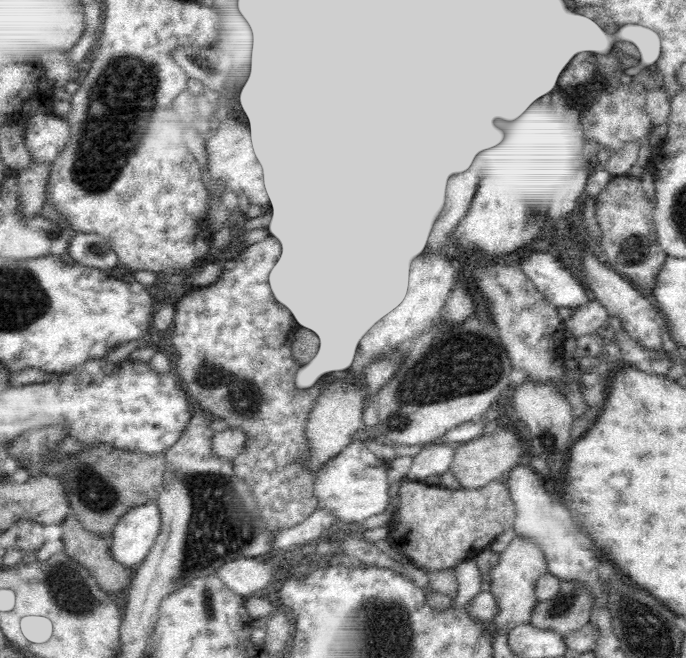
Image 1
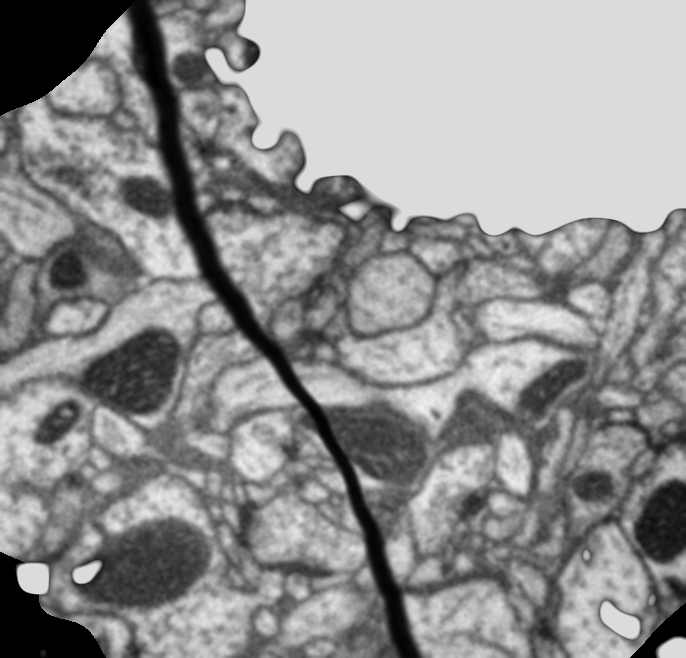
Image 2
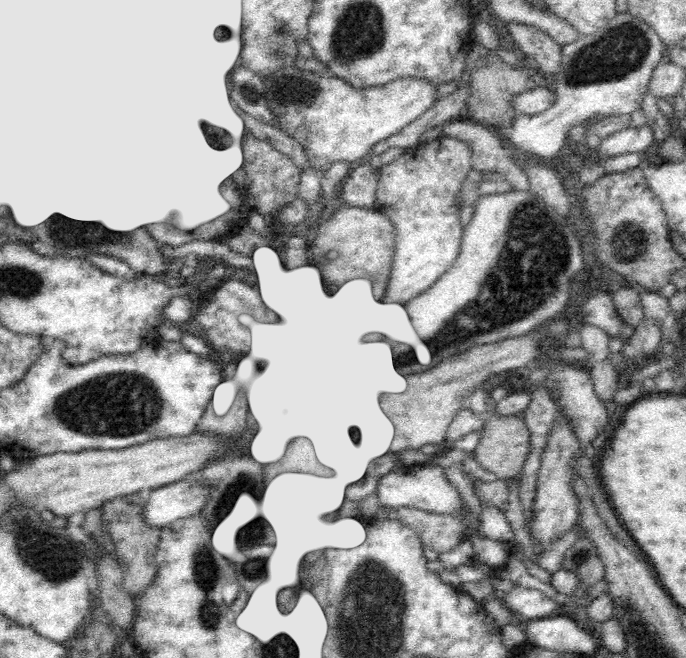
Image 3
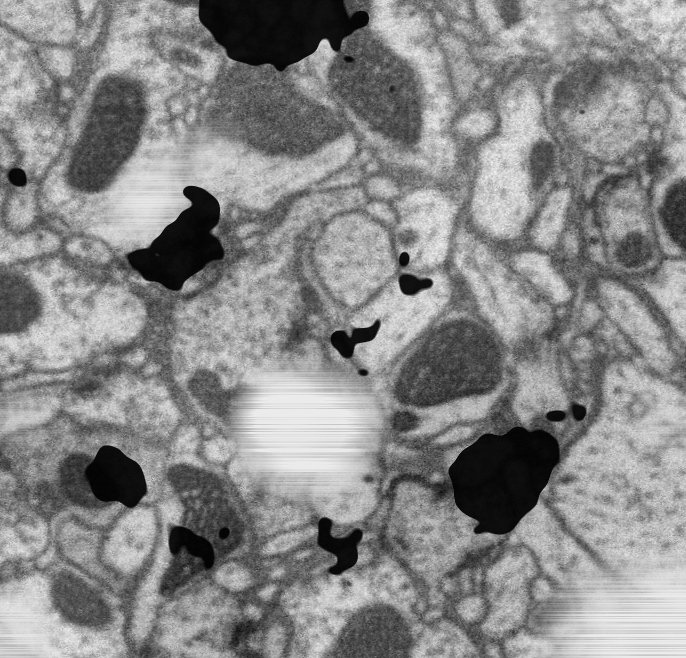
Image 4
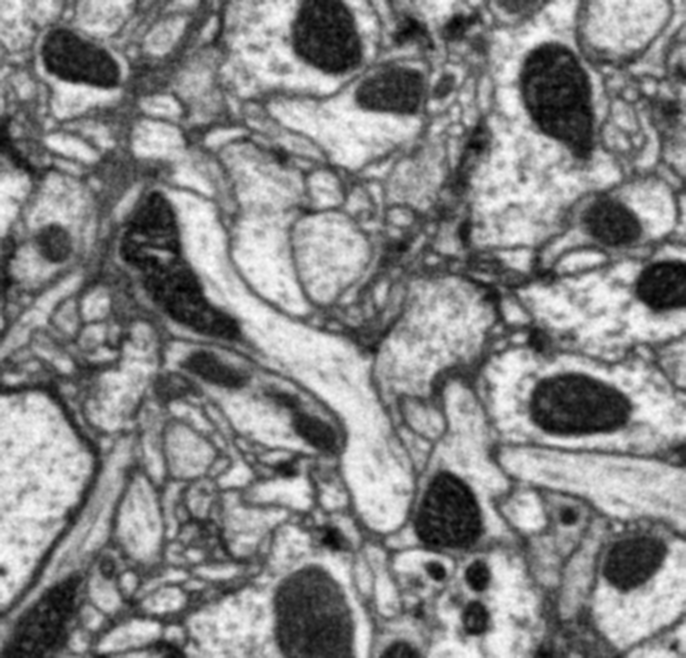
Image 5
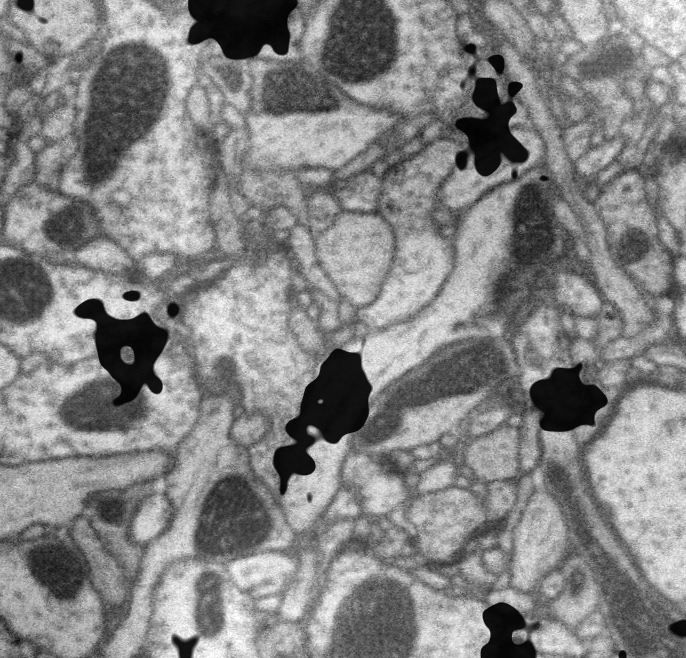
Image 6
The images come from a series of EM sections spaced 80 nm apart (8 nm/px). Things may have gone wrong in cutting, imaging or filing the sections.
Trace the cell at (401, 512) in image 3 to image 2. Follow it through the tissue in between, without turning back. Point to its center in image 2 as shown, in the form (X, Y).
(288, 532)

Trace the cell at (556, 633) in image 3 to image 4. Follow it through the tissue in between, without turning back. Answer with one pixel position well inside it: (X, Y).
(523, 646)

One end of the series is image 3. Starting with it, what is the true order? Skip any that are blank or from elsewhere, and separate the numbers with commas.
3, 5, 6, 2, 1, 4

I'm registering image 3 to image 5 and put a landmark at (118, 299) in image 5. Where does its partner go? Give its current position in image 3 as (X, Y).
(567, 299)

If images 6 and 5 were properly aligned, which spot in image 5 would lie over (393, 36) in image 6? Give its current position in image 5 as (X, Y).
(292, 36)

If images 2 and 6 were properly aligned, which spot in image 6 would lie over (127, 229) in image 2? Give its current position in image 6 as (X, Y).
(111, 439)

